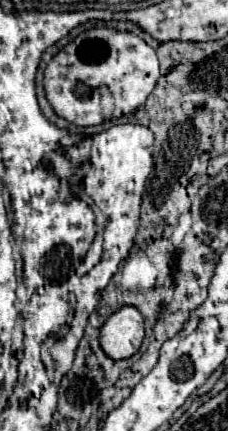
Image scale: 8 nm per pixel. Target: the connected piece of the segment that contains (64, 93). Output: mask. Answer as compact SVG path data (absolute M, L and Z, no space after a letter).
M93 27L69 41L45 69L45 93L55 113L79 127L117 119L141 107L159 79L155 49L129 31Z

